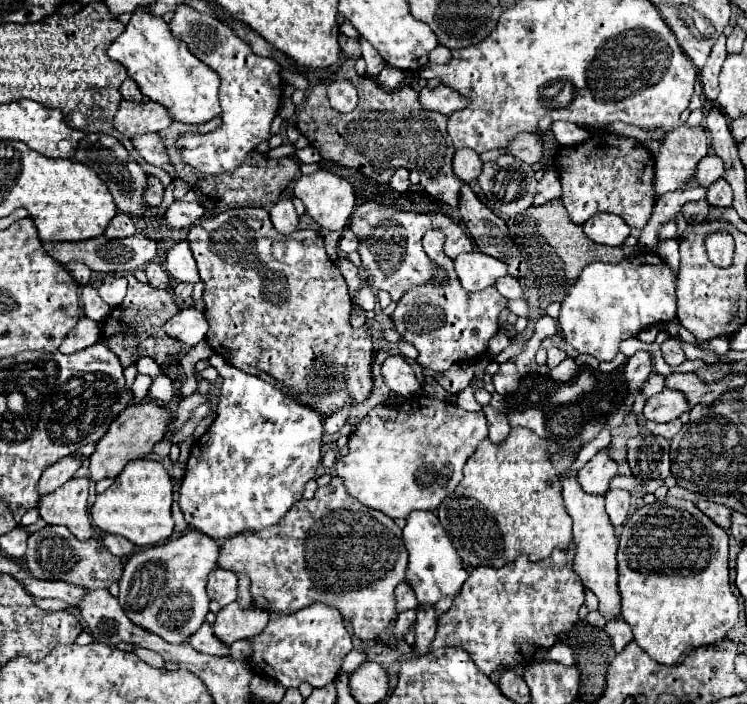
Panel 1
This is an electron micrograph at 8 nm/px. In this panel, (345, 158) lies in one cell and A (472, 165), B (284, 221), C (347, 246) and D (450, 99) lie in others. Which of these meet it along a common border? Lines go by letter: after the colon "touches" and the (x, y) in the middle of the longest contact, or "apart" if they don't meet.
A: touches (453, 168)
B: apart
C: apart
D: touches (429, 110)

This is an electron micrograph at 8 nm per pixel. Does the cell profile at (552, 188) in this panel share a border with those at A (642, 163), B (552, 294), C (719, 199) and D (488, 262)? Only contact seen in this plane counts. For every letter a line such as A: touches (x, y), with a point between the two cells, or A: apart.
A: touches (561, 184)
B: touches (547, 201)
C: apart
D: apart

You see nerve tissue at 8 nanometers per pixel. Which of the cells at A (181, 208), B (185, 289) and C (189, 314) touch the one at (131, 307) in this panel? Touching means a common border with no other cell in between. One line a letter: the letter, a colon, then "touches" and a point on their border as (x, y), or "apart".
A: apart
B: touches (174, 297)
C: touches (165, 330)

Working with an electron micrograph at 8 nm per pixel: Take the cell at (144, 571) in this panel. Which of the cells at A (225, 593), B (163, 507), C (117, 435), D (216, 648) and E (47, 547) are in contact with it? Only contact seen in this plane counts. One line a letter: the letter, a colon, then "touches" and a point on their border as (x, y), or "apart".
A: touches (206, 584)
B: touches (158, 543)
C: apart
D: touches (195, 632)
E: touches (121, 574)

